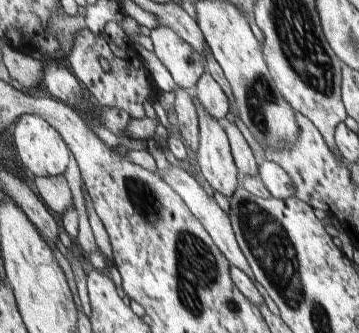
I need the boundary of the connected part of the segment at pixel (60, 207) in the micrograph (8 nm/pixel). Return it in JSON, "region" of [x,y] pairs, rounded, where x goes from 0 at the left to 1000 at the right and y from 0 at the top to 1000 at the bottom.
{"region":[[[178,526],[150,532],[95,532],[97,559],[109,571],[109,589],[128,613],[131,625],[142,625],[148,637],[173,643],[203,616],[198,589],[198,565],[187,550]]]}

